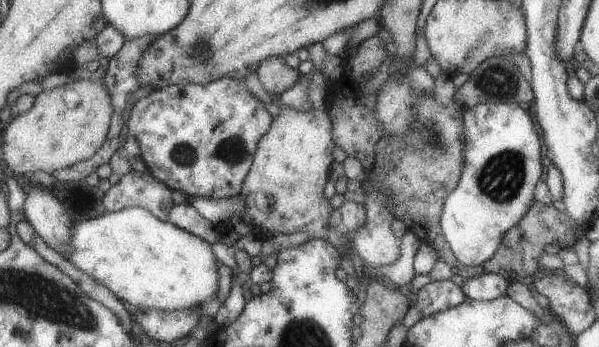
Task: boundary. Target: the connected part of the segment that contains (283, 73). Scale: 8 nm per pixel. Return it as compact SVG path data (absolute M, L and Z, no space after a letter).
M268 57L256 69L260 86L270 94L282 94L289 89L301 75L296 68L285 65L282 57Z

